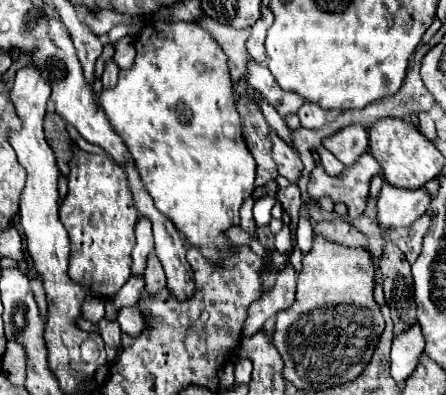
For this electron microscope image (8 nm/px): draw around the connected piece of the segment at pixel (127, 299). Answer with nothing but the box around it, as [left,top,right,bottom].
[106,276,144,320]

